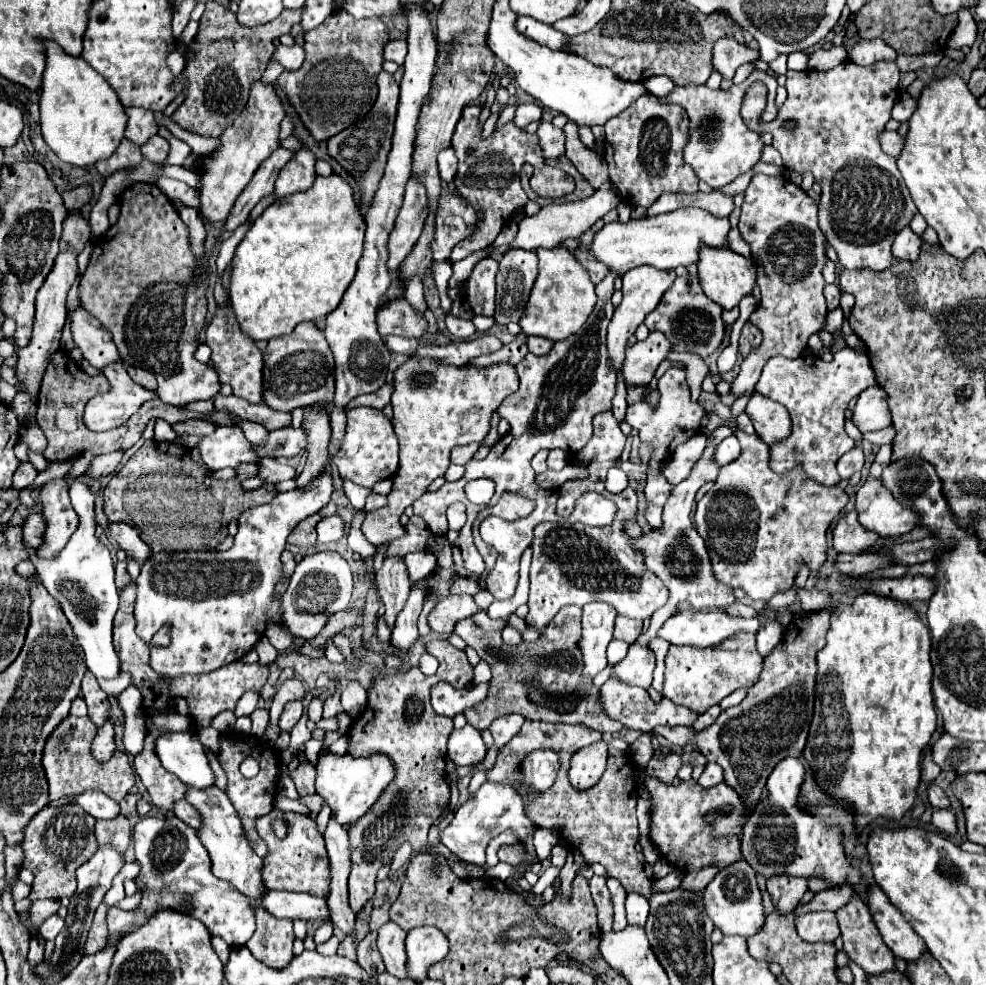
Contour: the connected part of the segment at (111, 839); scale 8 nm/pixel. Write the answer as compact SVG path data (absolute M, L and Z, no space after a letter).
M117 816L109 822L97 820L97 824L95 824L95 836L97 836L99 846L113 844L119 852L127 850L129 834L131 834L131 826L129 826L129 820L125 816Z

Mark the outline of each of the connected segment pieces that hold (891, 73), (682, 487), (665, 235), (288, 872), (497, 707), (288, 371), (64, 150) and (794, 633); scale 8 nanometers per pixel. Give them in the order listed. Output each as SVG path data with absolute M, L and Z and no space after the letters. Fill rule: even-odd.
M845 60L827 72L789 70L785 84L787 100L781 106L779 116L767 124L767 132L773 134L773 146L781 152L785 168L795 172L813 172L815 180L821 184L819 228L825 232L827 242L837 250L839 262L847 270L887 270L895 260L891 254L895 236L909 226L911 216L917 214L903 176L897 170L895 158L887 156L879 144L879 136L891 118L891 108L897 98L899 74L897 64L885 60L879 60L871 66L859 66L851 60ZM787 122L793 122L791 130L785 128Z
M707 446L703 452L703 458L695 464L691 476L673 488L667 504L663 506L665 514L663 514L661 528L651 528L641 538L629 540L629 546L633 548L633 552L641 554L647 568L655 576L659 576L659 580L663 580L663 584L669 588L669 604L667 604L669 608L677 608L681 600L689 600L689 604L699 610L723 608L725 604L735 602L733 588L727 584L721 584L715 578L705 540L699 536L699 532L695 530L695 526L691 522L695 492L705 482L713 482L717 478L719 466L713 462L713 452L715 452L715 446Z
M679 208L669 214L629 220L627 224L611 222L595 234L591 252L611 270L625 274L631 268L651 264L659 270L675 270L677 266L691 266L699 262L699 248L727 248L727 234L731 230L729 218L713 216L701 208Z
M285 814L289 832L283 840L279 840L271 828L273 818L261 816L257 820L259 836L269 844L269 856L265 856L263 864L263 880L269 890L287 890L287 892L305 892L313 896L329 894L329 860L323 844L323 836L319 834L315 820L305 814Z
M565 606L547 624L535 642L521 642L509 646L501 638L501 630L483 632L473 618L465 618L457 624L455 634L459 634L467 646L475 648L481 660L491 666L491 680L487 698L481 704L467 708L463 714L467 722L479 732L489 730L493 720L507 714L523 714L529 720L543 722L565 722L565 724L585 724L599 732L619 732L623 726L609 718L601 706L599 688L593 686L591 678L583 676L583 658L579 650L581 640L581 608Z
M299 324L291 336L269 340L263 360L263 400L269 408L293 412L321 400L333 400L335 362L323 332L315 324Z
M45 42L47 68L41 88L41 134L47 146L67 164L89 168L99 160L109 158L127 128L125 106L99 72L93 72L83 58L73 58L61 50L57 42Z
M823 608L791 620L781 642L765 658L761 680L747 690L747 696L739 706L721 712L721 716L703 732L695 734L691 728L681 726L659 726L655 730L655 734L667 738L675 746L685 746L685 742L693 738L709 762L721 764L725 784L729 784L749 804L749 816L761 802L767 776L777 766L777 762L781 762L785 756L799 758L803 752L815 700L815 656L825 646L831 614L831 608Z

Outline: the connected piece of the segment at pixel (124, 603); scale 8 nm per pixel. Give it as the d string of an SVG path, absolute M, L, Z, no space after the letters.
M131 582L127 588L121 592L121 606L115 616L115 652L121 660L121 672L131 674L131 684L139 688L143 696L143 708L149 710L147 714L163 714L163 712L177 712L177 698L183 698L189 704L189 718L195 722L195 728L207 728L211 726L211 720L223 712L223 710L235 710L239 698L253 690L259 692L261 686L269 678L269 668L261 666L259 662L255 664L245 664L243 660L235 660L233 664L227 664L225 668L219 668L217 672L211 672L209 676L175 676L175 678L165 678L149 666L149 644L145 644L137 634L135 634L135 618L133 618L133 606L135 606L135 594L137 586Z

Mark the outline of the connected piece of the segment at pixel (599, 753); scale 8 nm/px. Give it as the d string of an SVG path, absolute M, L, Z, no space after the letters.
M599 740L591 746L577 750L571 758L571 768L569 768L571 786L579 790L593 788L601 780L605 772L605 764L607 764L607 742L605 740Z

